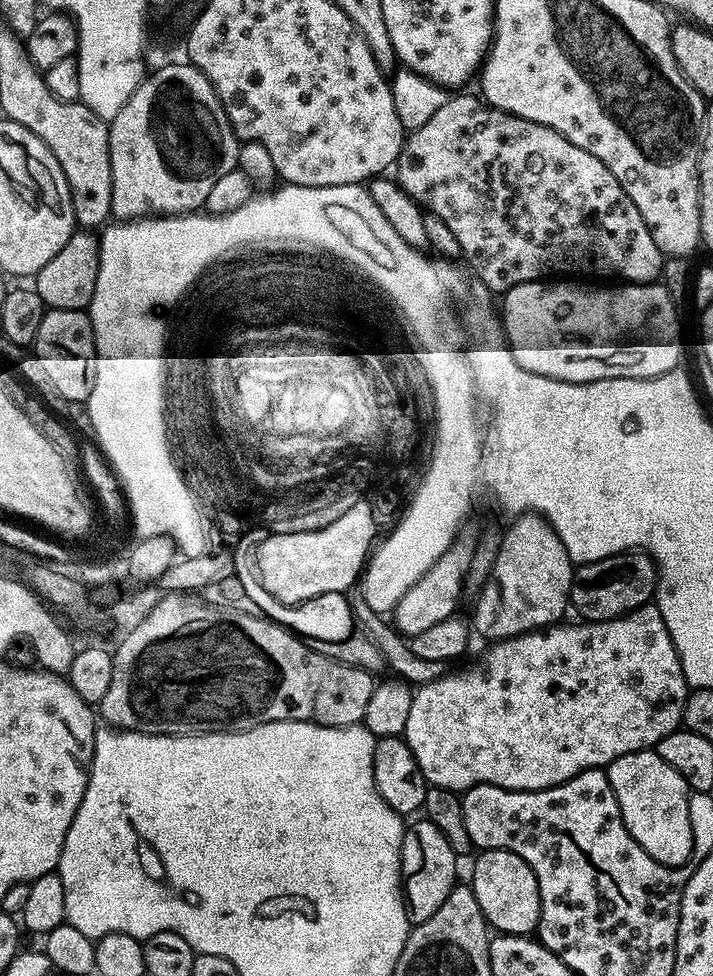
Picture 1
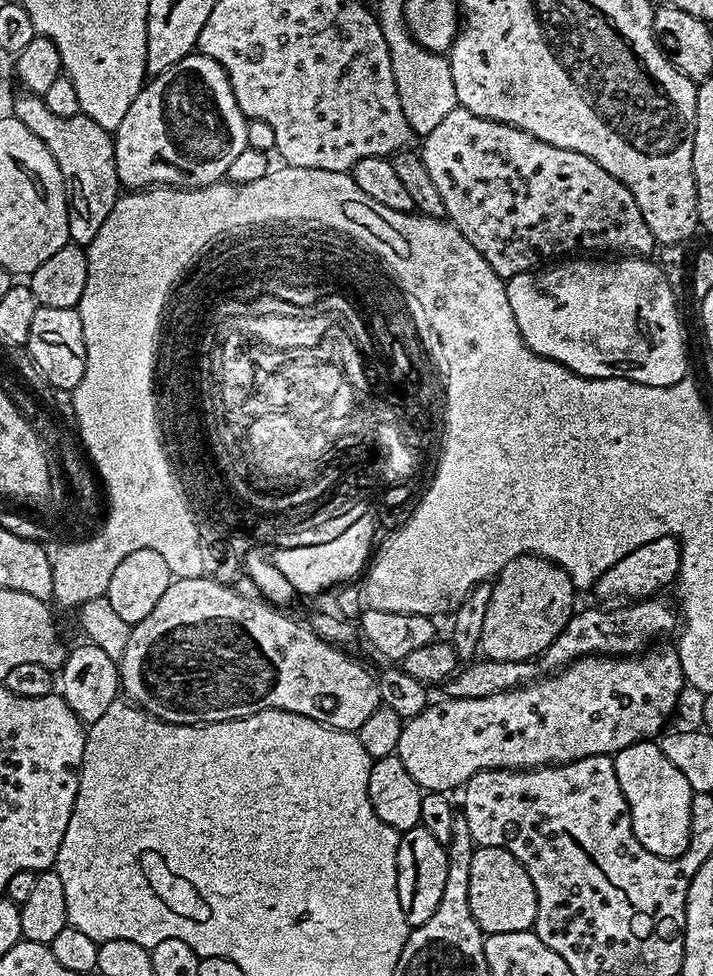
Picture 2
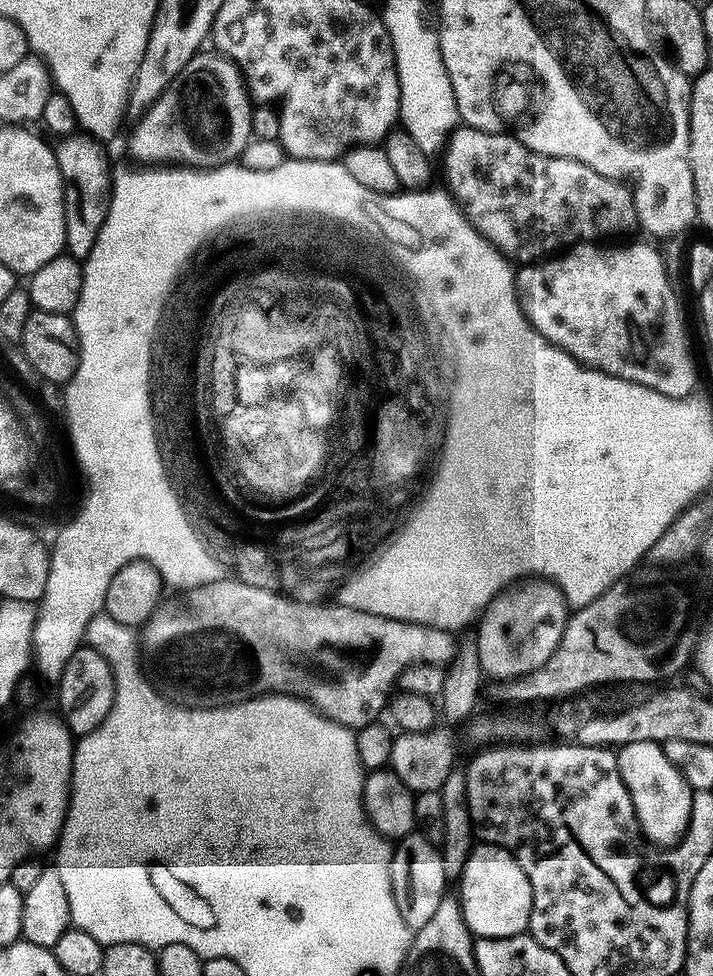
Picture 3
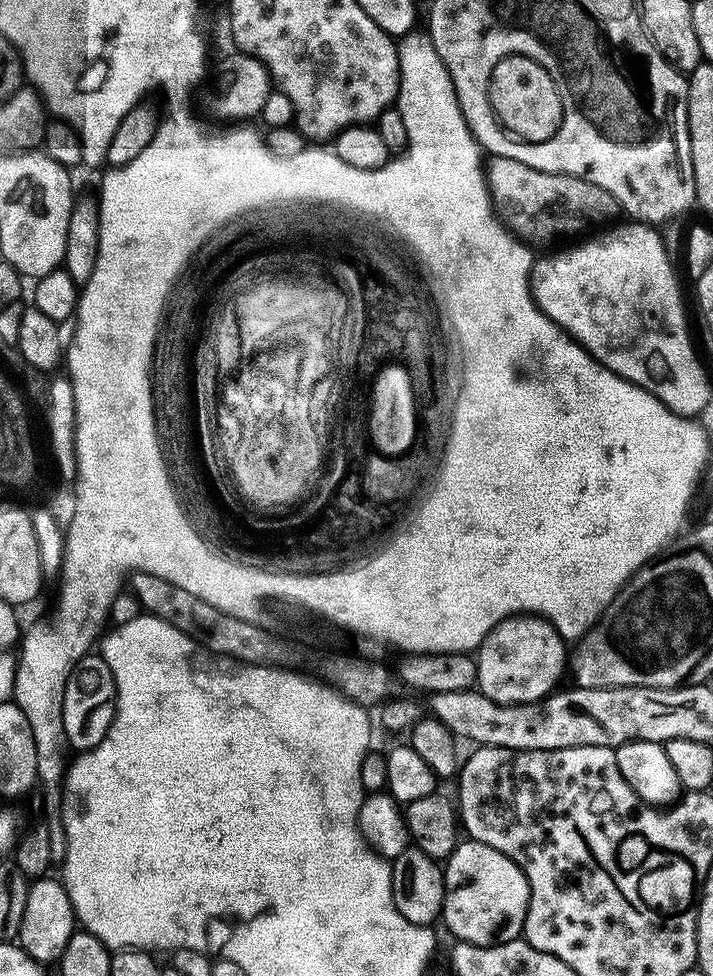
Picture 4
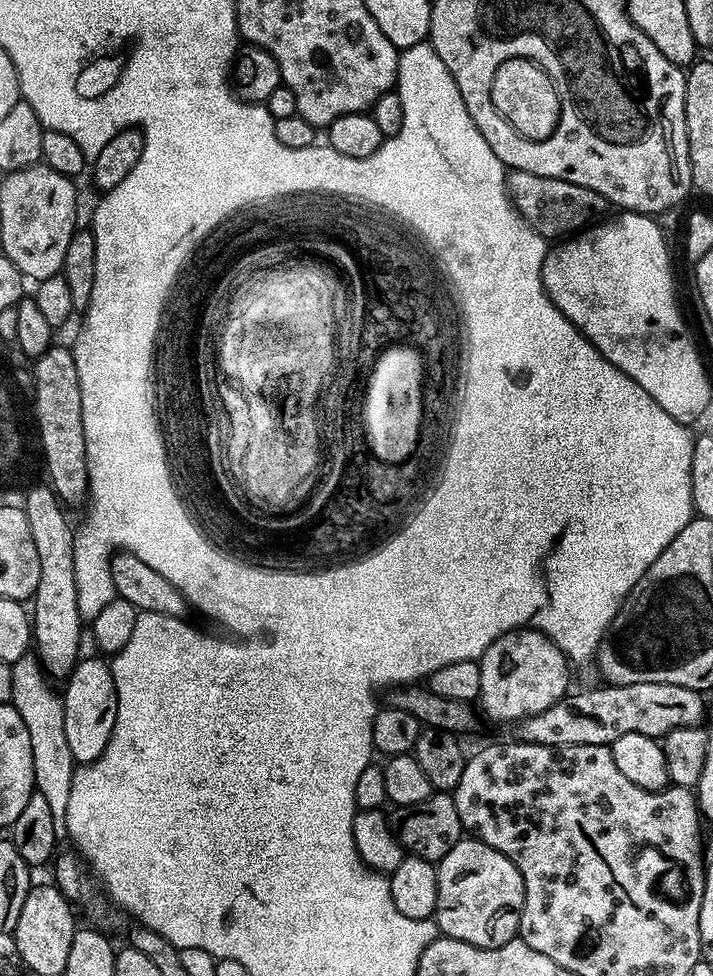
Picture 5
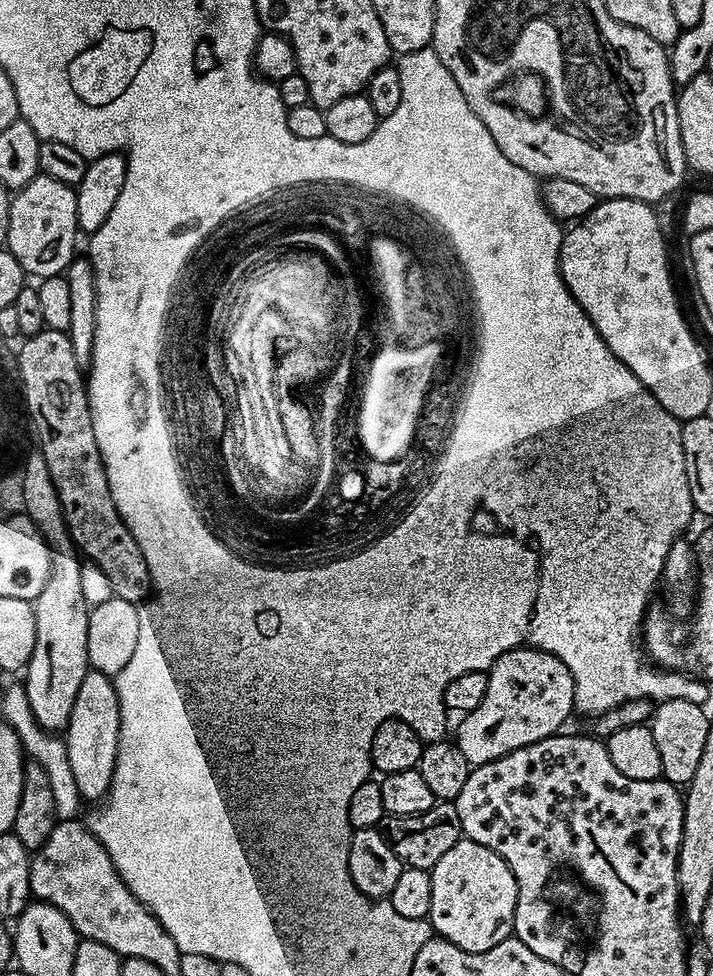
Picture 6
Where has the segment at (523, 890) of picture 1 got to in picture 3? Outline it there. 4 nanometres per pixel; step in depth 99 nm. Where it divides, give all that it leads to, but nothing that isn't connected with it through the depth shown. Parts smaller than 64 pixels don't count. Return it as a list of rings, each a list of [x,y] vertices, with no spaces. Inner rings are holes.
[[[477,843],[466,858],[458,883],[460,910],[473,937],[493,940],[528,932],[532,909],[530,878],[526,878],[522,866],[518,866],[516,859],[505,848]]]

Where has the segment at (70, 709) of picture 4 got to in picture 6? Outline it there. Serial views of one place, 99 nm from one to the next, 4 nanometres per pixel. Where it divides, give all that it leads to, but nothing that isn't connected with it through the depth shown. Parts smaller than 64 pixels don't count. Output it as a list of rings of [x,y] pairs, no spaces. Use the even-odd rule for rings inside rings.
[[[90,670],[82,678],[82,686],[78,686],[78,698],[74,698],[74,710],[70,710],[66,729],[70,768],[85,801],[100,802],[108,795],[118,754],[119,729],[120,703],[113,677]]]

